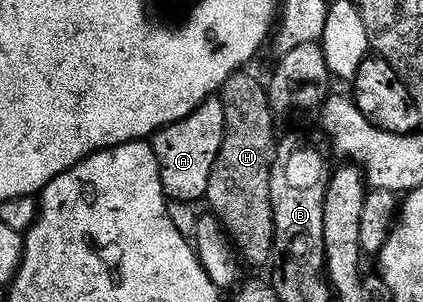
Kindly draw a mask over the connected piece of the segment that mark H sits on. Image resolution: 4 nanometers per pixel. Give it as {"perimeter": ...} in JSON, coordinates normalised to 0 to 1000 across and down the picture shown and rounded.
{"perimeter":[[[589,235],[553,242],[518,308],[537,368],[527,487],[499,566],[494,649],[501,715],[522,735],[544,801],[572,854],[626,877],[650,851],[650,725],[641,685],[641,566],[655,520],[660,437],[636,338],[636,298]]]}

